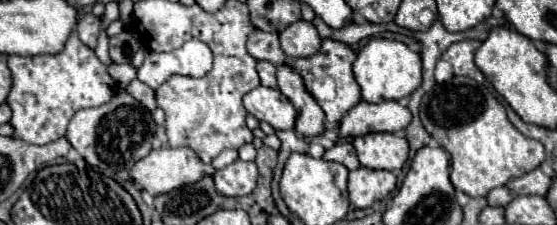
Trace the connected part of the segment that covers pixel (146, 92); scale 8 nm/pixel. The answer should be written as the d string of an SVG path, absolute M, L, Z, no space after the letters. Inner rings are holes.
M133 79L133 81L125 87L125 91L127 91L129 95L133 95L139 103L143 103L151 113L157 109L157 103L155 103L155 91L153 91L151 87L147 87L145 83L141 83L139 79Z

